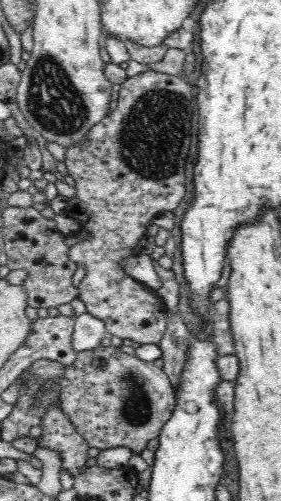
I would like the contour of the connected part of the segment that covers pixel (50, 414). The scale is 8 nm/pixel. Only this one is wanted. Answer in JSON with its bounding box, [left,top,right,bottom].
[37,395,90,477]

